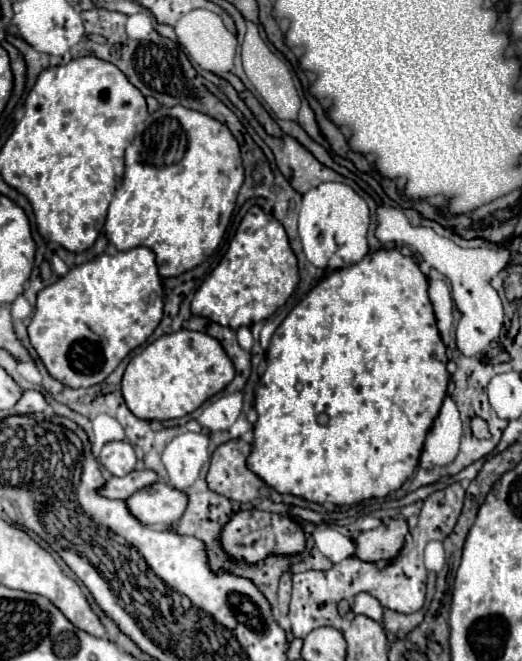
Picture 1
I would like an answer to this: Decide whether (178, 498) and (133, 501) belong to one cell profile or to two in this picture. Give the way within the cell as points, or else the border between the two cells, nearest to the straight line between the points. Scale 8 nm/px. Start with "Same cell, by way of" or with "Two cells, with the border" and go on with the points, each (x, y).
Same cell, by way of (158, 502)

